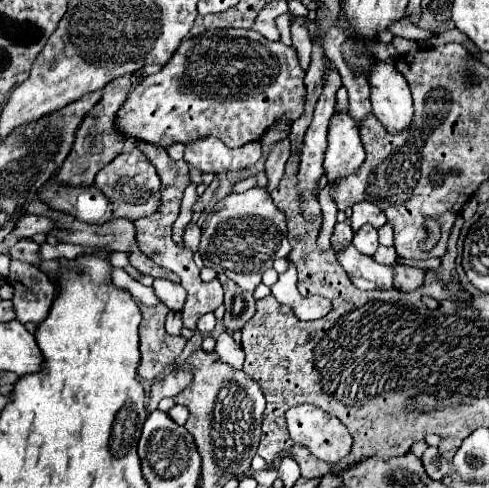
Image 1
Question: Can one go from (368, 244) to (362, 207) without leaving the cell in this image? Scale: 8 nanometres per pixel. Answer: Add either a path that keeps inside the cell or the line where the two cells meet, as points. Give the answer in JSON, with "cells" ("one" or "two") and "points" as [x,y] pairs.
{"cells":"two","points":[[354,233],[358,232],[365,224],[370,224],[371,226],[373,226],[373,228],[378,229]]}

